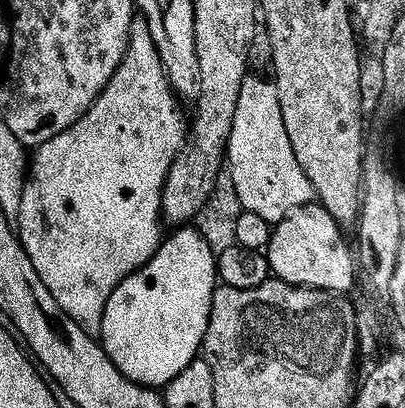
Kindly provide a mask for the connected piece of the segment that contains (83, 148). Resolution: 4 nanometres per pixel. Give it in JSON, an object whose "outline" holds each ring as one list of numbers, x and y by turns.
{"outline":[[134,21,126,56,96,102,68,129,33,148,20,197,16,234,40,281,48,285,60,309,88,332,101,332,104,305,108,305,112,289,128,273,147,263,164,238,162,190,180,146,178,134,184,131,184,119,182,123,174,102,176,96,152,45,150,30,145,22]]}

